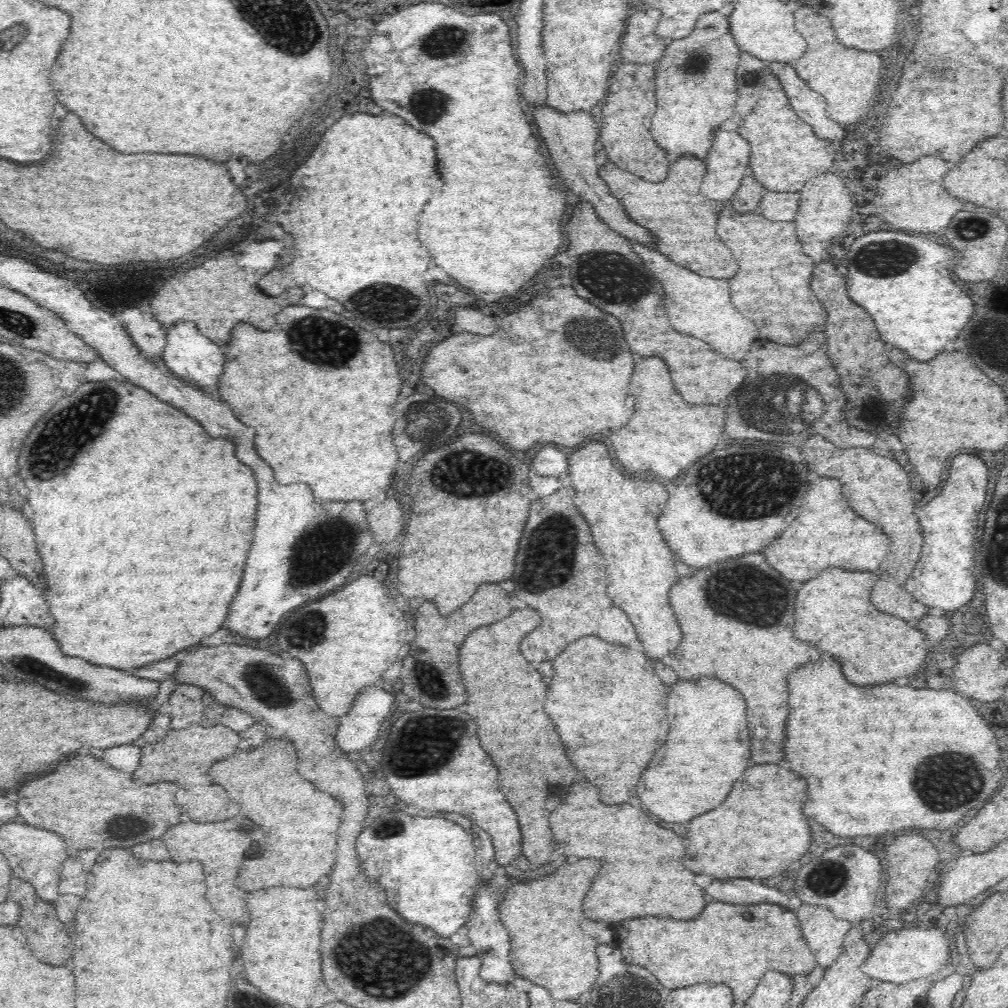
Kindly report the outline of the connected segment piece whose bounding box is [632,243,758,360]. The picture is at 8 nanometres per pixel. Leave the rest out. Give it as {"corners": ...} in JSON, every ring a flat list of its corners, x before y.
{"corners":[[642,243,632,245,632,248,646,265,648,271,653,274,654,279,666,284,664,291,665,294,668,294,668,298,664,299,664,306,668,310,674,330,708,342,712,348,716,348,720,354,724,354,732,360,742,360,750,352,754,340,758,340,758,328,752,320,740,316,740,312,730,302,728,280,698,276,696,272,676,266,674,262,668,260,668,256,664,256,664,254,660,254,660,251]]}

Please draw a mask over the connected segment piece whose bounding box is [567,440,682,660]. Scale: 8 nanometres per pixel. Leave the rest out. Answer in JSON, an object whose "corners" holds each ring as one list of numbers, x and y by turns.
{"corners":[[598,440,574,452,567,463,570,466,567,475,575,488,574,504,592,526,594,542,606,558,608,586,614,590,632,590,608,592,610,598,630,616,646,654,654,660,667,659,680,644,682,632,668,604,668,592,678,580,674,568,676,556,656,526,668,500,666,488,656,480,626,478,614,466,608,448]]}

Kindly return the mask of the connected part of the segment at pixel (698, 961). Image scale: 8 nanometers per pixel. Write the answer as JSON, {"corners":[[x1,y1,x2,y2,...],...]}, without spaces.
{"corners":[[710,902,696,920,670,920,656,916,642,916,636,922,620,922,614,926,616,944,620,944,626,963,647,968,669,989,684,988,700,982,728,984,734,992,736,1002,746,1002,752,996,756,984,768,970,776,970,790,976,808,974,816,968,816,957,812,954,795,911,778,904,724,904]]}

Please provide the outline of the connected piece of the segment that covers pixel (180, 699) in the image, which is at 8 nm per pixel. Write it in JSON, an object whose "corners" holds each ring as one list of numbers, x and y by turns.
{"corners":[[179,683,170,692,170,706,172,707,171,728,182,730,193,724,198,724,202,720,202,715,208,713,202,703,203,688,196,685]]}

